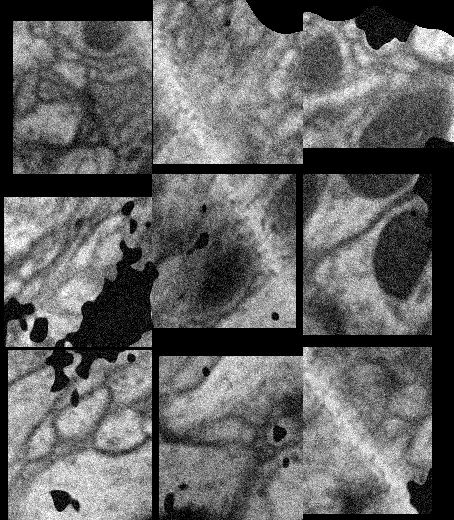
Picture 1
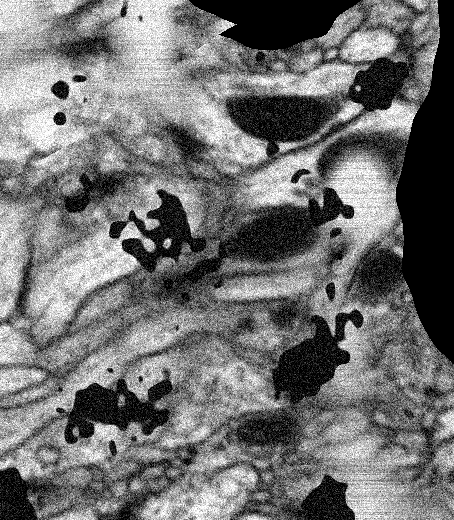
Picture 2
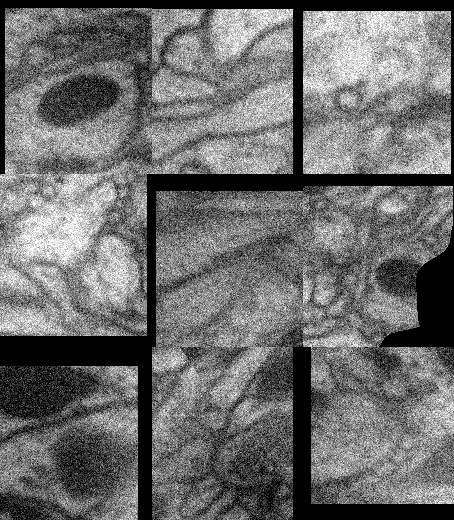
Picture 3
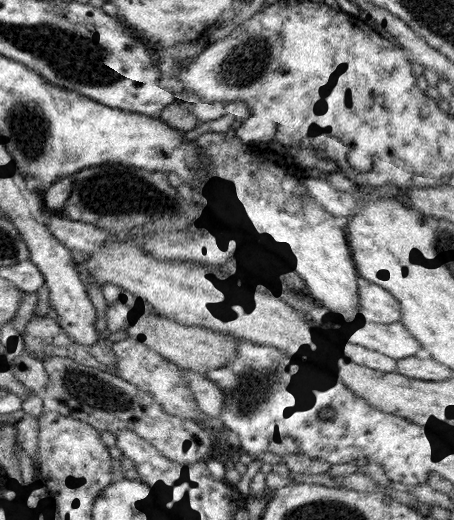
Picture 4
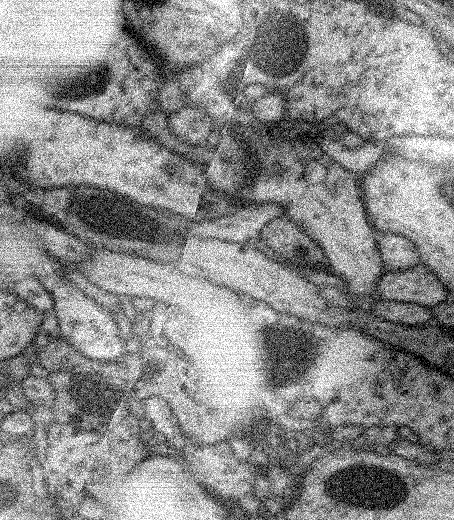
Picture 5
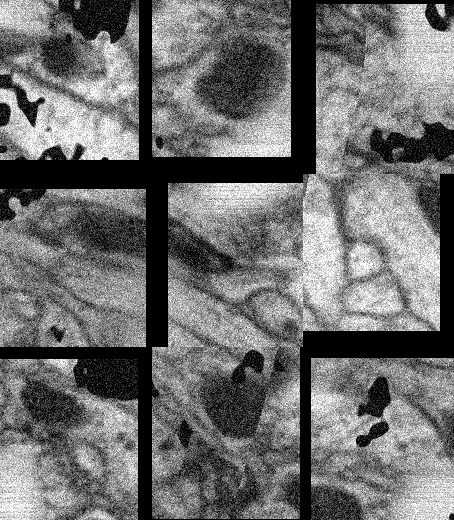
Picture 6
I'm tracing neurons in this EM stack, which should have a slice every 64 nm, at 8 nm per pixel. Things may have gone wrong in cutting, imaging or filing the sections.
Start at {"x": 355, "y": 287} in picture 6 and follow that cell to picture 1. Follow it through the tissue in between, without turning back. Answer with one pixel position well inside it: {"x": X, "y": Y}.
{"x": 73, "y": 423}

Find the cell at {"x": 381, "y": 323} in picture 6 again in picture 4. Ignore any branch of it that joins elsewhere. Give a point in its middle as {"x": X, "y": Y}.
{"x": 378, "y": 362}

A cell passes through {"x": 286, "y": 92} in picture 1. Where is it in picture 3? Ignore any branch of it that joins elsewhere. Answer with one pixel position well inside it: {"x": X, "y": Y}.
{"x": 245, "y": 413}

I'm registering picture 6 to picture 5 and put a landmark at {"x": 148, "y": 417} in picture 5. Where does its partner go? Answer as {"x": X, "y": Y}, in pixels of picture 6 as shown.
{"x": 78, "y": 466}

